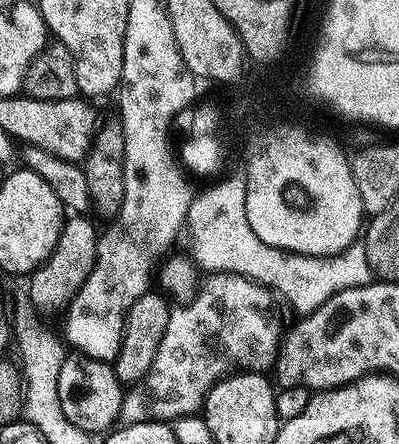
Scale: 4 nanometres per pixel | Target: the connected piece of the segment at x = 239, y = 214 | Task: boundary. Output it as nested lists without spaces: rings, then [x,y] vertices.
[[[245,172],[221,177],[214,181],[219,180],[215,185],[199,188],[188,207],[184,226],[185,236],[190,236],[188,256],[199,270],[207,274],[239,273],[241,277],[273,291],[283,302],[286,300],[298,315],[316,311],[340,291],[371,284],[365,244],[350,245],[335,257],[309,257],[272,247],[264,243],[248,223]]]

